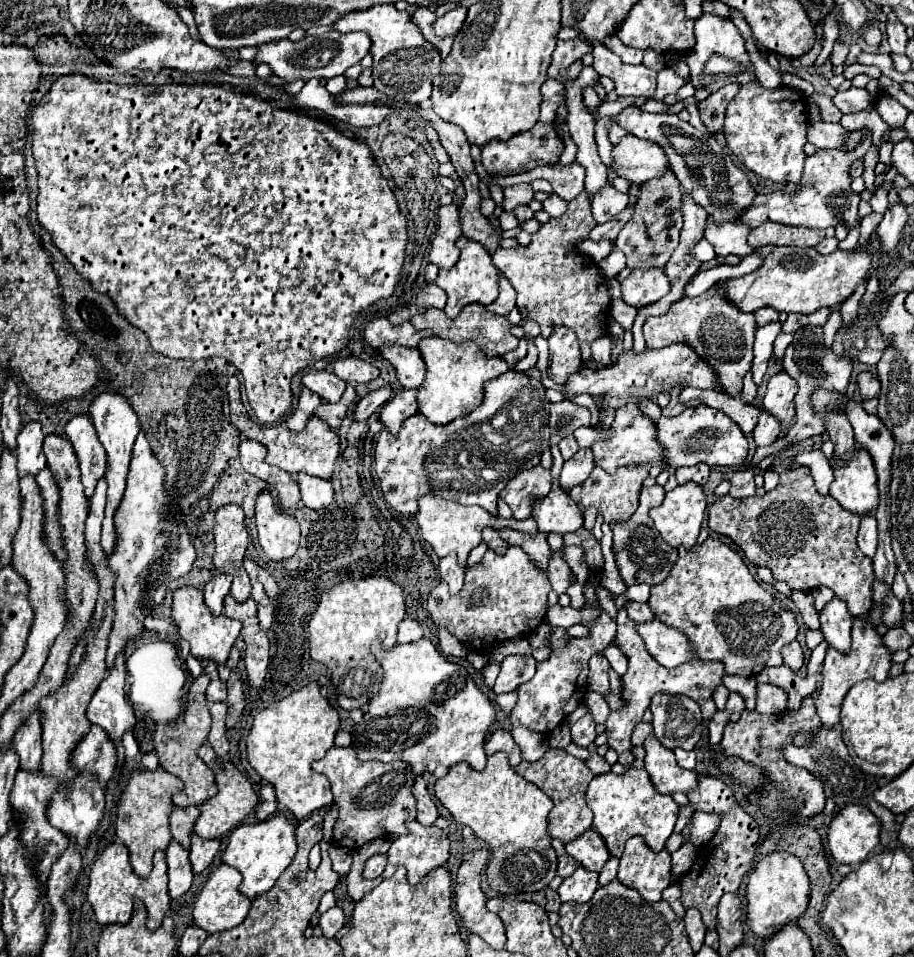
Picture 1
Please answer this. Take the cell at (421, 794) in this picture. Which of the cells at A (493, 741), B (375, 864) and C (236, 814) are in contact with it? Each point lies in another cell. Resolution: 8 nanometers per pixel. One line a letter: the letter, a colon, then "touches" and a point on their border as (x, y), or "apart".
A: apart
B: apart
C: apart

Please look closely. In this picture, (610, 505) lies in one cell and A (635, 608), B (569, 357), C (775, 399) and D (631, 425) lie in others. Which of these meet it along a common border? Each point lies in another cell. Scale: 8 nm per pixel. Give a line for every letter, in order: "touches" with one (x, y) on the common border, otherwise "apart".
A: apart
B: apart
C: apart
D: touches (607, 471)

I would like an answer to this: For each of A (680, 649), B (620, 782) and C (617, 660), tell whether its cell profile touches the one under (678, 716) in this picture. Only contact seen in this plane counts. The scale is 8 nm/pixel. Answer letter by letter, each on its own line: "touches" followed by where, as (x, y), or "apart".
A: apart
B: apart
C: apart

